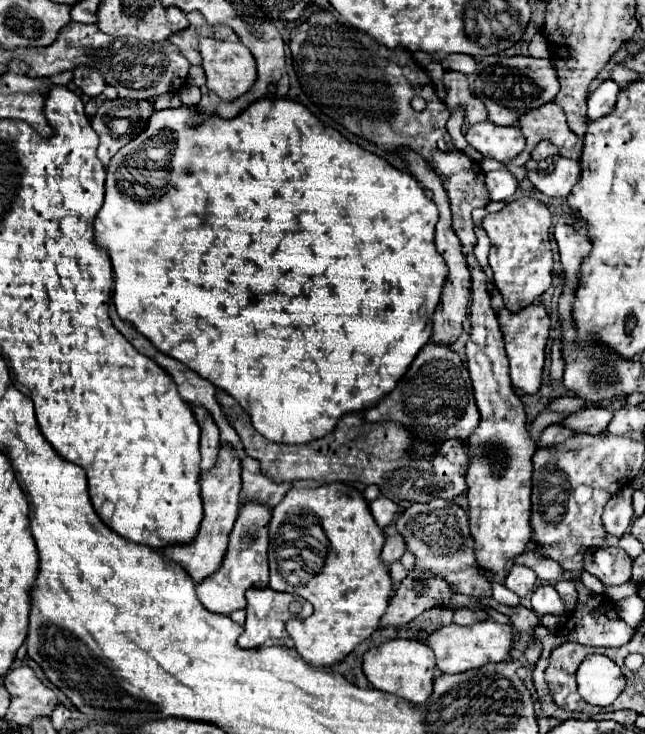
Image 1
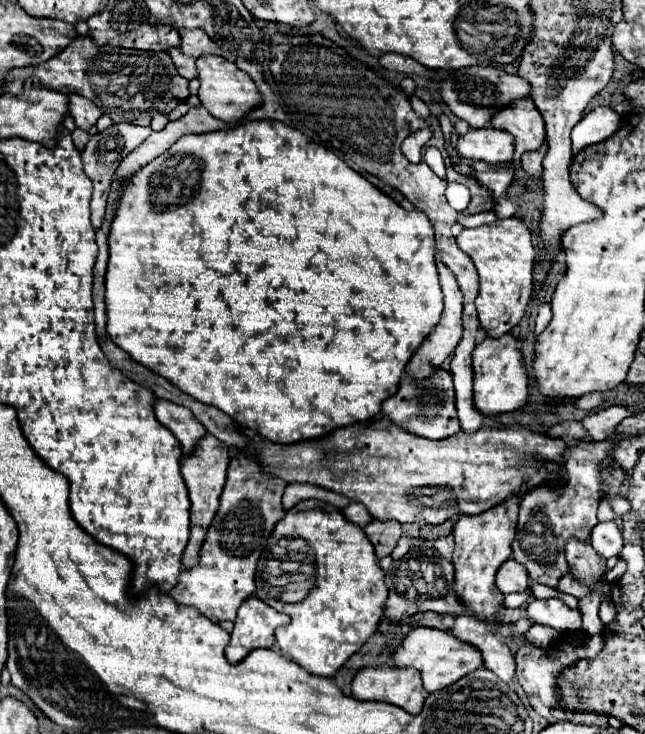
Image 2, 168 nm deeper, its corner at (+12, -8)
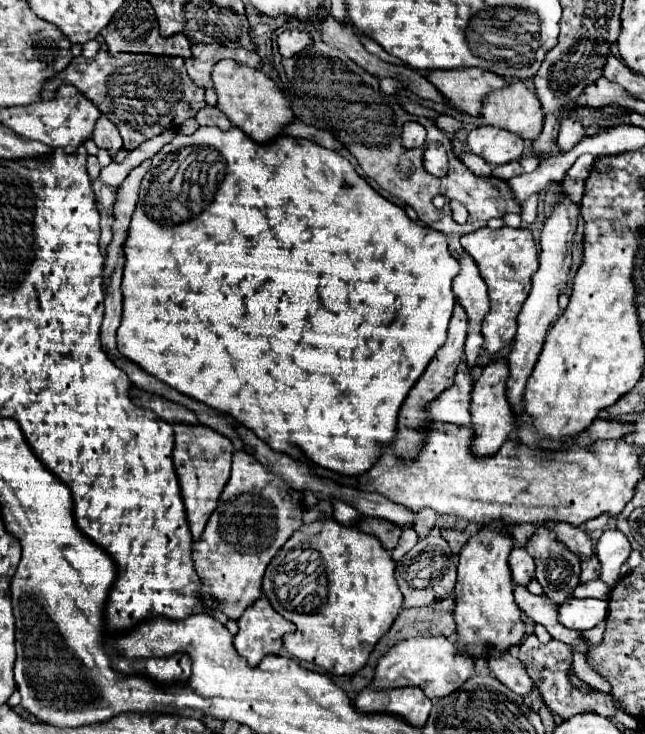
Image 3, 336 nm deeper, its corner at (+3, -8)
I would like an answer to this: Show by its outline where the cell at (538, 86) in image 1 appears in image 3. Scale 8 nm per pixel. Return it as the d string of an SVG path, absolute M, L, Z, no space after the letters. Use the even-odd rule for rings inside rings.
M453 69L453 71L429 71L427 81L431 81L445 99L451 101L453 107L459 111L477 117L481 109L481 99L495 91L503 89L507 81L495 73L489 73L485 69Z

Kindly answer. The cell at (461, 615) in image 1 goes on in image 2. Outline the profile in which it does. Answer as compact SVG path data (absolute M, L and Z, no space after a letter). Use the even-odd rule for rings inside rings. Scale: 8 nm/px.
M460 615L454 621L454 627L450 629L454 637L460 641L466 641L470 645L476 645L482 651L484 667L492 669L502 681L510 683L514 679L514 655L510 653L508 645L502 643L494 633L492 625L472 617L472 615Z

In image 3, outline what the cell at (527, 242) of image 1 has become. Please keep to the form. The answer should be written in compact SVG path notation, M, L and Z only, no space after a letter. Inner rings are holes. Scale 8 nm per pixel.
M483 227L461 237L461 247L475 259L483 281L487 283L491 309L483 319L483 349L489 355L497 355L511 345L517 331L517 315L531 289L531 277L539 267L537 245L529 229L501 227L497 231Z

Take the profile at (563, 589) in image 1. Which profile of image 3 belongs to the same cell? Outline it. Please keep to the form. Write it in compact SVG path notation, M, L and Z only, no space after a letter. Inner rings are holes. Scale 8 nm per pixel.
M585 557L581 559L581 583L587 583L591 579L599 577L599 561L597 557Z

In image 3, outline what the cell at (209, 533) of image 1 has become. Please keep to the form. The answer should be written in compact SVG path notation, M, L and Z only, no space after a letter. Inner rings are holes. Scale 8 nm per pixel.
M185 423L175 425L173 465L175 465L175 473L177 473L179 487L181 487L181 497L185 503L187 521L191 525L191 533L195 541L201 537L201 531L205 529L207 519L217 507L217 499L229 479L231 455L233 455L233 445L225 435L205 425L193 425L193 427Z

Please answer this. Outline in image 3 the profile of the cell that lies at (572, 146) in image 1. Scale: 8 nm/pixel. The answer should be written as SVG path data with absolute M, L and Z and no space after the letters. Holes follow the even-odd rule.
M521 81L485 95L481 117L489 125L509 129L527 141L535 141L543 129L541 103Z

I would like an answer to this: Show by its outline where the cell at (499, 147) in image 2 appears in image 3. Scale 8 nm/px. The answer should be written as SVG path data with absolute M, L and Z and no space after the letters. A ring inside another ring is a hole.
M475 127L467 137L467 149L491 165L517 161L523 153L523 139L499 127Z

